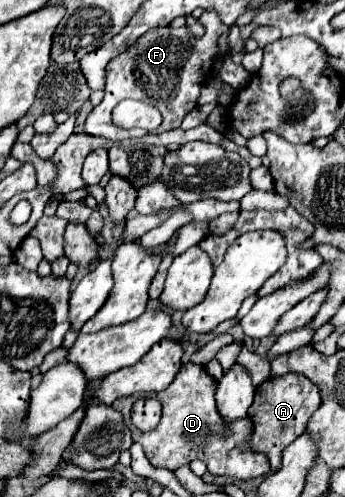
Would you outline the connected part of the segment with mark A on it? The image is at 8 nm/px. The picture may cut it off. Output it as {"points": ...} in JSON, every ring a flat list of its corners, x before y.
{"points":[[284,374,284,376,272,376,268,380,264,380,258,388,256,388,256,396,254,396,254,404,248,410,248,418,252,420,252,434,248,438,248,448,264,454,270,462,272,472,280,470,282,464,282,450,294,442,294,438,306,430,306,424,312,416,312,412,320,406,320,390,318,386,308,380,302,374]]}

